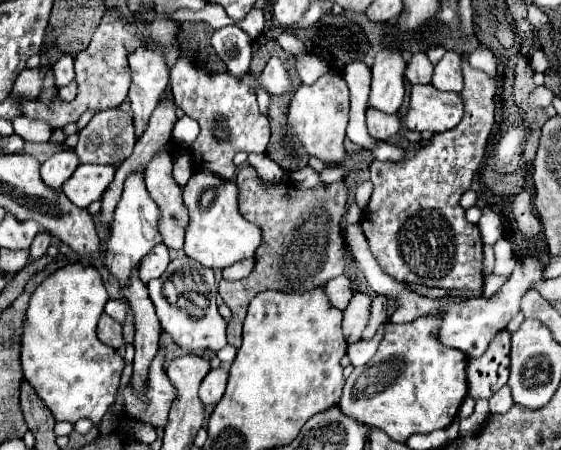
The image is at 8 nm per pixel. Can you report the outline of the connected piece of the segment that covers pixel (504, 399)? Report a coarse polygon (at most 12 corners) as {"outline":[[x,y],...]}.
{"outline":[[508,385],[490,397],[490,413],[506,413],[514,401]]}

